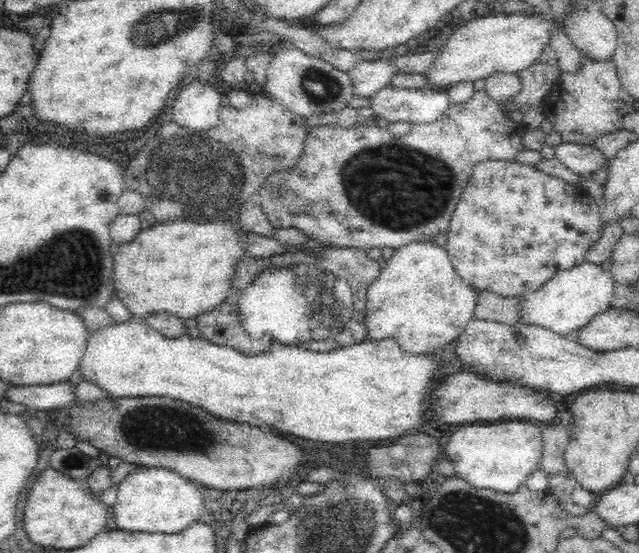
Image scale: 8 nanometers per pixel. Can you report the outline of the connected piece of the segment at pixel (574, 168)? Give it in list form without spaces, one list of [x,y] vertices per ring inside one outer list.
[[[560,142],[554,147],[554,157],[576,175],[590,175],[605,163],[600,152],[591,145],[576,145]]]

